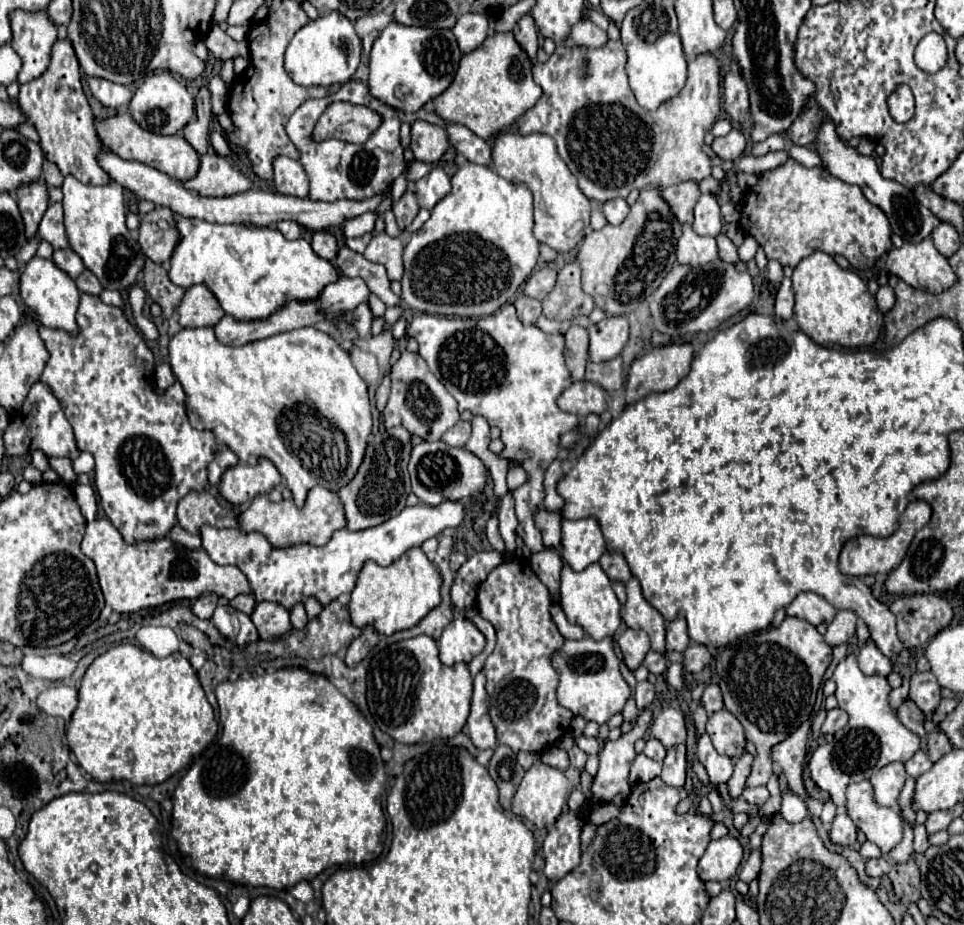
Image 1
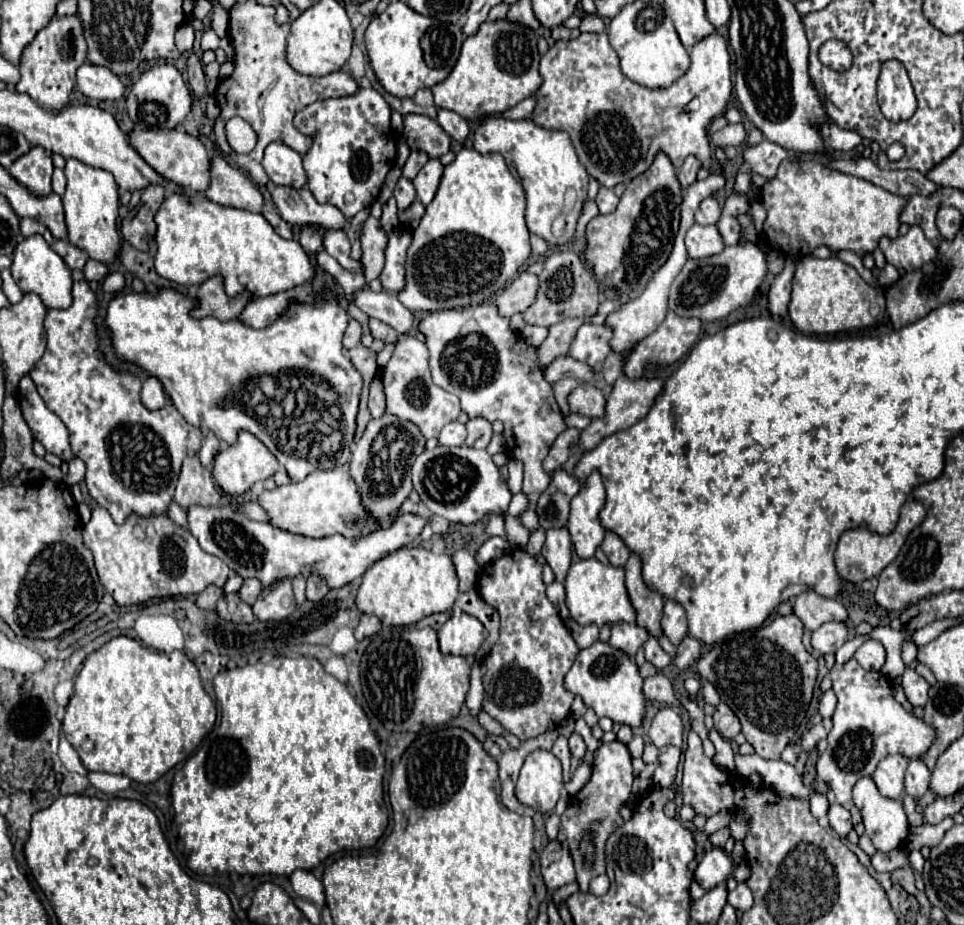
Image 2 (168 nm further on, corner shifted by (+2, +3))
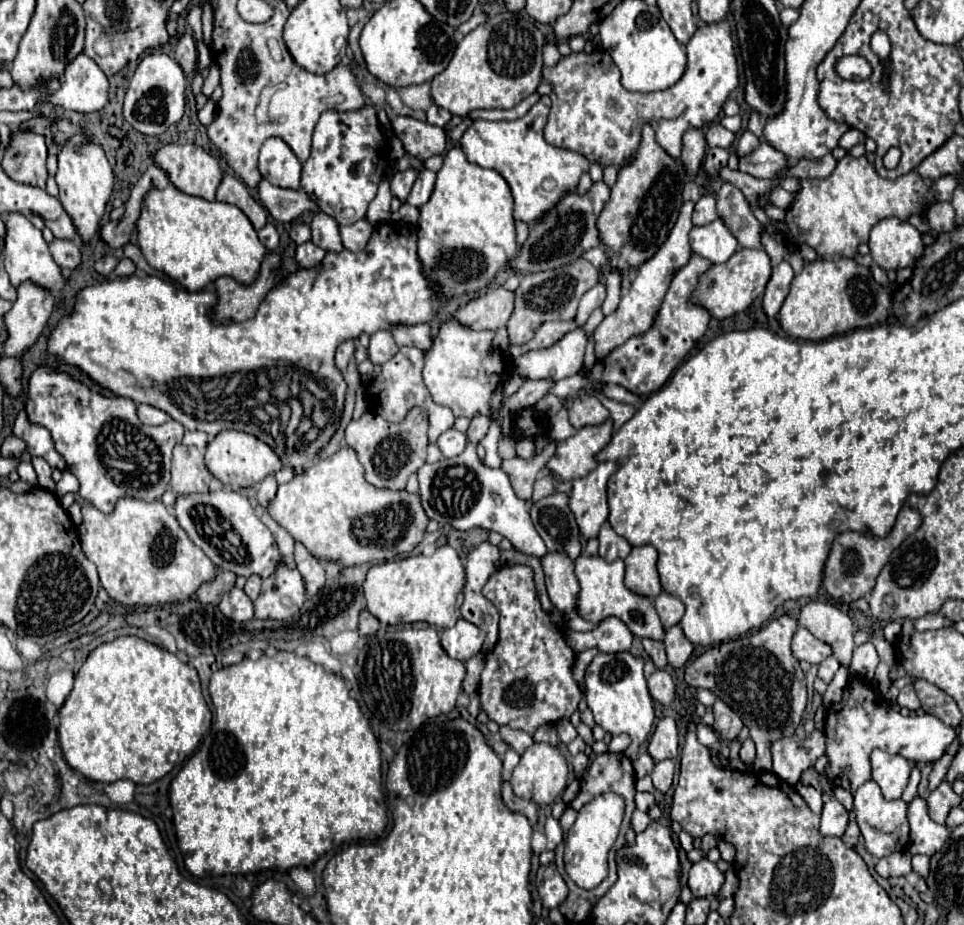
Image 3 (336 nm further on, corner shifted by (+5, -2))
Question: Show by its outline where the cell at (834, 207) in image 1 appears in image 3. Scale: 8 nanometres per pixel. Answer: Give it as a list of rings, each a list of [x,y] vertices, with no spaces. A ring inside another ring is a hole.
[[[846,155],[838,161],[836,171],[824,179],[806,179],[800,181],[800,189],[792,193],[792,205],[786,209],[784,223],[788,227],[788,243],[792,245],[810,245],[818,251],[822,259],[854,259],[858,247],[868,243],[870,229],[886,219],[896,217],[906,221],[912,213],[922,213],[920,199],[930,189],[932,181],[922,179],[916,171],[910,171],[894,181],[882,179],[866,157],[854,159]]]

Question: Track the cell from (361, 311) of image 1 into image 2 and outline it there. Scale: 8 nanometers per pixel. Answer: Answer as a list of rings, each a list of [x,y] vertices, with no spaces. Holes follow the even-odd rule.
[[[351,320],[347,330],[345,330],[345,338],[343,338],[343,348],[349,350],[349,348],[355,348],[359,346],[359,340],[361,340],[361,324],[357,320]]]

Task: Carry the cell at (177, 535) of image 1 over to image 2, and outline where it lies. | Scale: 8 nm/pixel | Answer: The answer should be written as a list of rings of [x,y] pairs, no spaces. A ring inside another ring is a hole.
[[[174,500],[168,507],[167,515],[179,526],[187,527],[187,513]]]

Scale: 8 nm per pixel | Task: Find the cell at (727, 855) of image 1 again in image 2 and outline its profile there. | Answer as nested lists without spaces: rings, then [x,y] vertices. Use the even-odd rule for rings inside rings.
[[[711,848],[705,852],[703,860],[699,862],[695,870],[695,880],[701,884],[701,888],[711,890],[717,884],[723,884],[733,872],[733,864],[729,856],[721,848]]]

